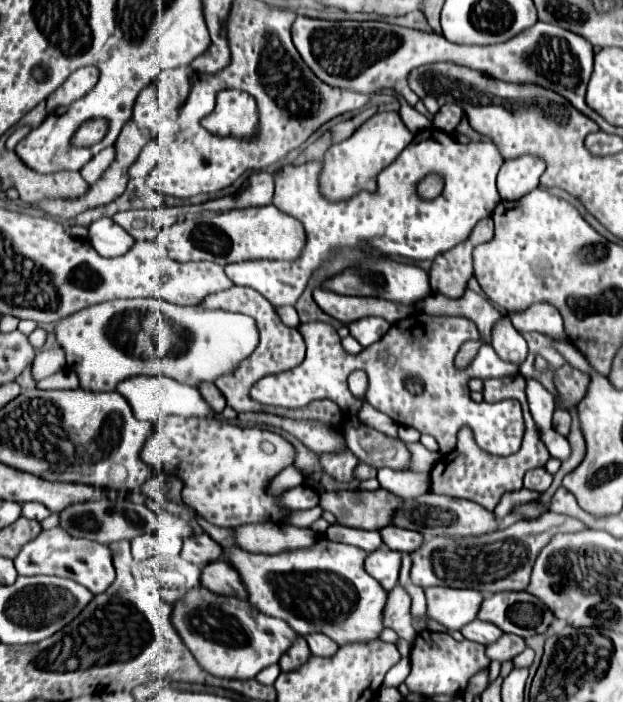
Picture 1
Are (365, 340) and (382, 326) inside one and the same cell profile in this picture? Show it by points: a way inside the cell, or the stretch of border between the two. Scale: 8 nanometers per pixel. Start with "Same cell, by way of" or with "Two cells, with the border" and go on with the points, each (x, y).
Same cell, by way of (372, 327)

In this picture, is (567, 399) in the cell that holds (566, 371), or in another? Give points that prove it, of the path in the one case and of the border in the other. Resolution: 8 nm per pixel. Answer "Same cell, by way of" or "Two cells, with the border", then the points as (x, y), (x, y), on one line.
Same cell, by way of (568, 385)

